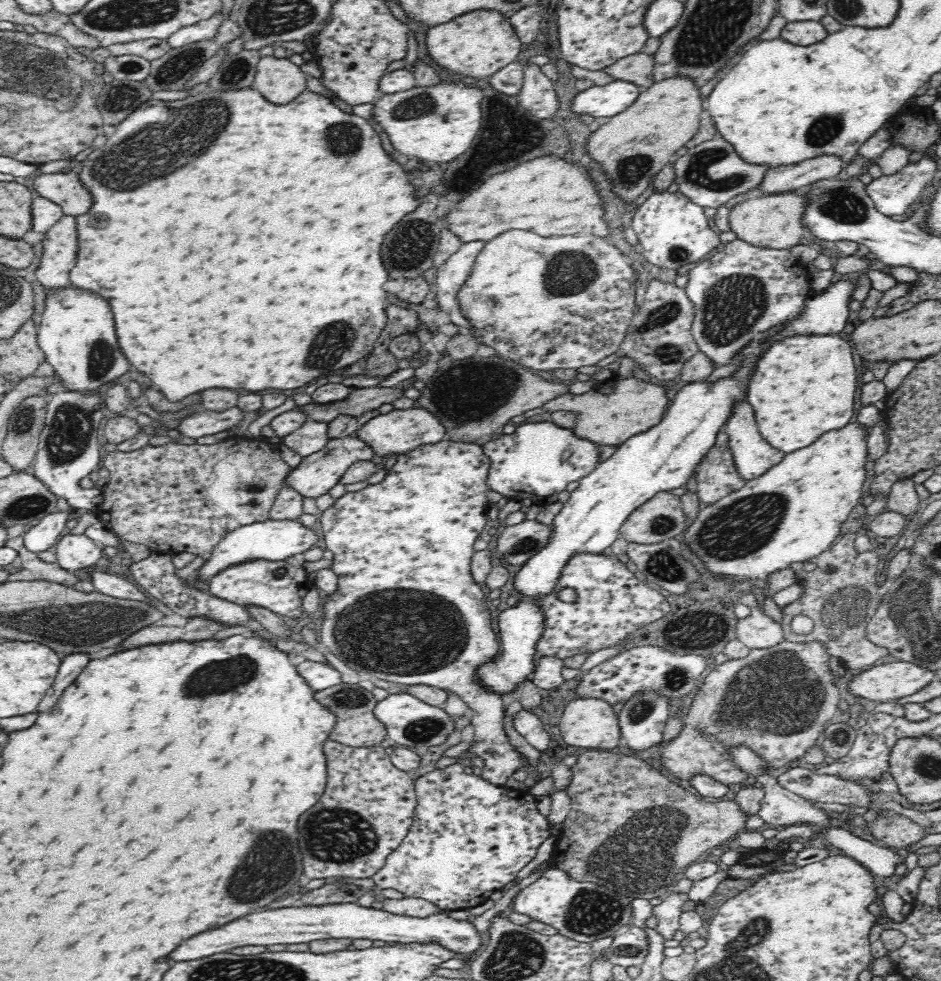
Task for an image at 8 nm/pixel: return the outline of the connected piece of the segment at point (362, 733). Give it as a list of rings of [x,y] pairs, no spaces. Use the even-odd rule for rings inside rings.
[[[340,683],[330,688],[313,692],[313,697],[322,706],[329,708],[336,717],[336,724],[329,734],[329,739],[344,746],[370,748],[387,739],[386,727],[374,716],[376,698],[357,684]]]

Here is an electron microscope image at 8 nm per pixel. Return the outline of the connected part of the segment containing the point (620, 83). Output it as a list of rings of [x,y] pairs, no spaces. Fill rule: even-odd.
[[[613,80],[604,86],[578,91],[571,102],[571,112],[588,114],[596,120],[610,118],[632,106],[644,87],[626,80]]]

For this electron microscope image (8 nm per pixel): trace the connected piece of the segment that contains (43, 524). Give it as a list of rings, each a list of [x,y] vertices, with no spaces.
[[[55,511],[46,514],[40,523],[33,528],[26,529],[23,535],[24,546],[30,551],[38,554],[50,550],[59,538],[66,534],[66,523],[71,520],[76,511]]]

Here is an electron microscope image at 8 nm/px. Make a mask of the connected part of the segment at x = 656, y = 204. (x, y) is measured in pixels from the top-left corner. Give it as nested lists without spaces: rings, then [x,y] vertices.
[[[679,190],[674,193],[652,192],[646,201],[634,213],[631,227],[636,231],[639,243],[644,247],[644,260],[660,268],[682,268],[684,264],[702,260],[710,254],[720,239],[710,228],[704,207],[694,204]]]

